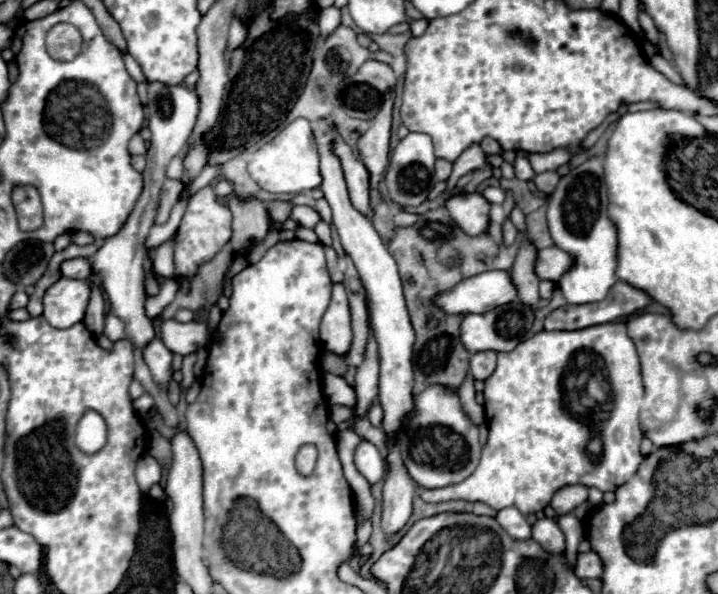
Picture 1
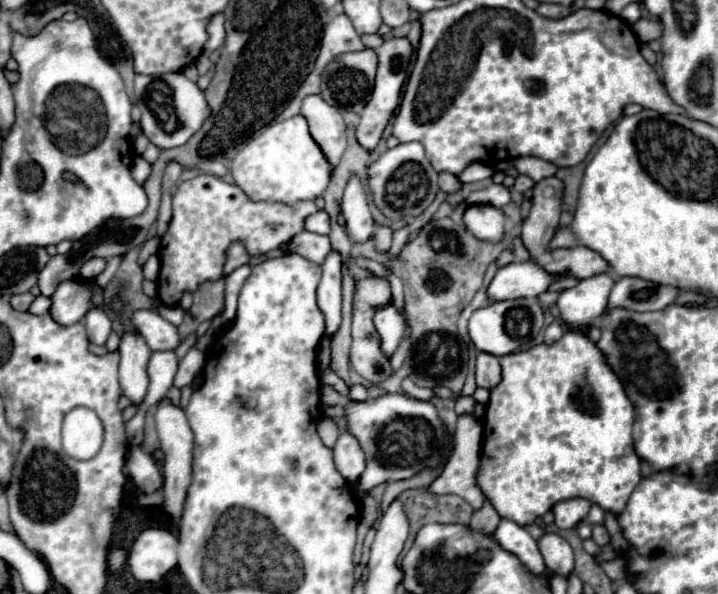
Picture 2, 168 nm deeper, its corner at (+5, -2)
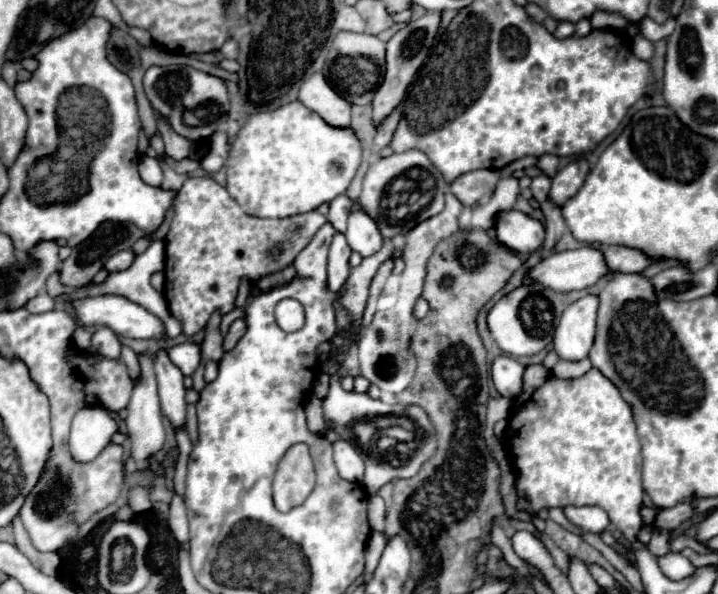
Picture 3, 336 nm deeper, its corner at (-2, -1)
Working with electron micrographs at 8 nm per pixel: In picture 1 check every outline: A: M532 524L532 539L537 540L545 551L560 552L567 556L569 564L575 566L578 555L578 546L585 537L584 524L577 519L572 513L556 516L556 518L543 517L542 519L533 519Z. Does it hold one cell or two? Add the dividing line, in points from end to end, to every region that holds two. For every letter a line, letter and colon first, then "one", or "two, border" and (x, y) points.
A: two, border (556, 518), (558, 528), (564, 537), (564, 552)

